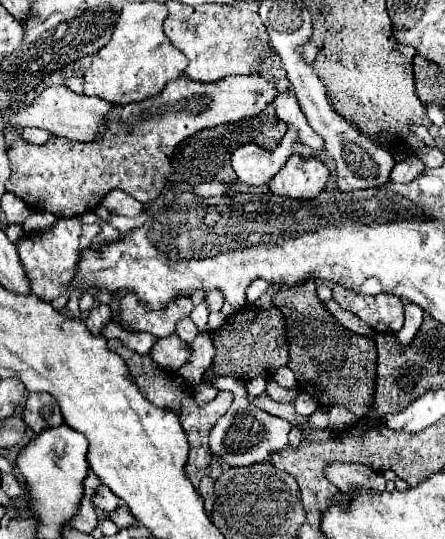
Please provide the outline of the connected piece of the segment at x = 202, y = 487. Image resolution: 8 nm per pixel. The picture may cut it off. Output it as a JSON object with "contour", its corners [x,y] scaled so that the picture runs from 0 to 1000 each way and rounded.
{"contour":[[[461,883],[452,891],[452,898],[447,898],[447,917],[452,917],[456,931],[461,931],[465,954],[479,946],[479,931],[483,931],[483,924],[479,924],[479,898],[483,898],[483,891],[474,883]]]}

